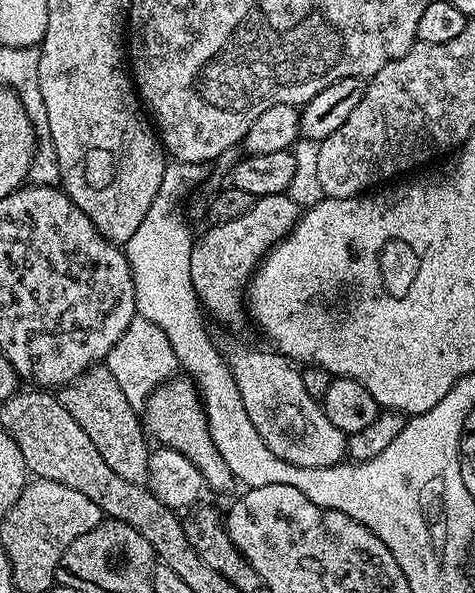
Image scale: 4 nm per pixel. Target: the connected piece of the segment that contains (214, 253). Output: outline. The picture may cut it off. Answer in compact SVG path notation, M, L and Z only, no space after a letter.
M285 192L260 196L255 199L248 214L232 218L232 222L211 224L203 236L199 235L192 246L192 286L201 307L206 308L222 324L238 324L244 316L243 299L248 281L253 276L266 253L298 224L300 209Z

